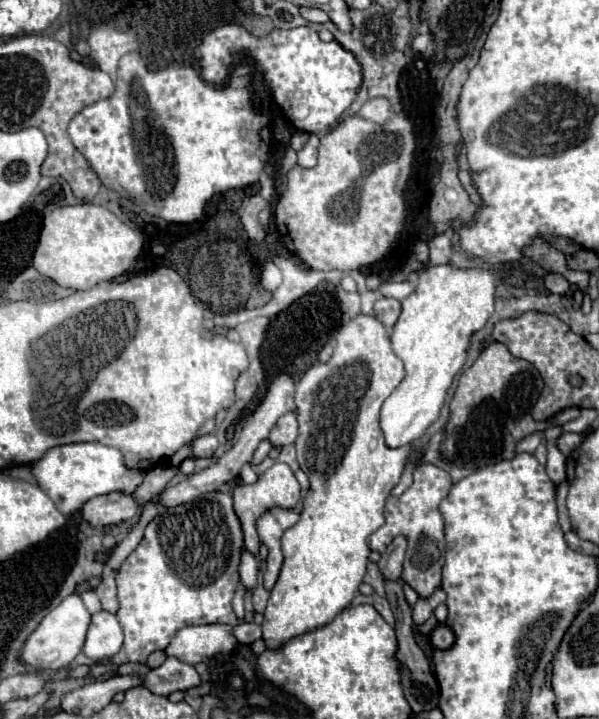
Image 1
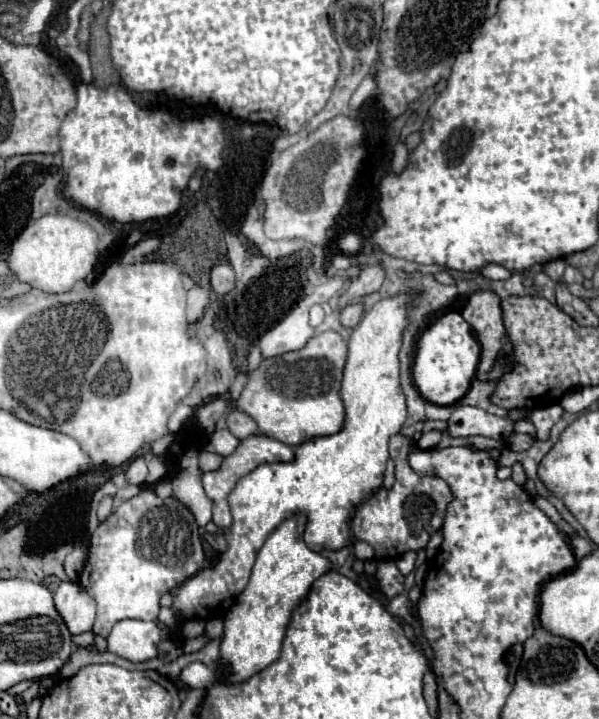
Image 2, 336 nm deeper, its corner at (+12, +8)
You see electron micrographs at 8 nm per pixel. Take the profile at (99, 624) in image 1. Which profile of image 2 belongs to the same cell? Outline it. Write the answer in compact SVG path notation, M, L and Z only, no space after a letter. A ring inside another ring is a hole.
M62 581L54 591L54 605L72 635L92 631L96 617L96 603L82 585Z

